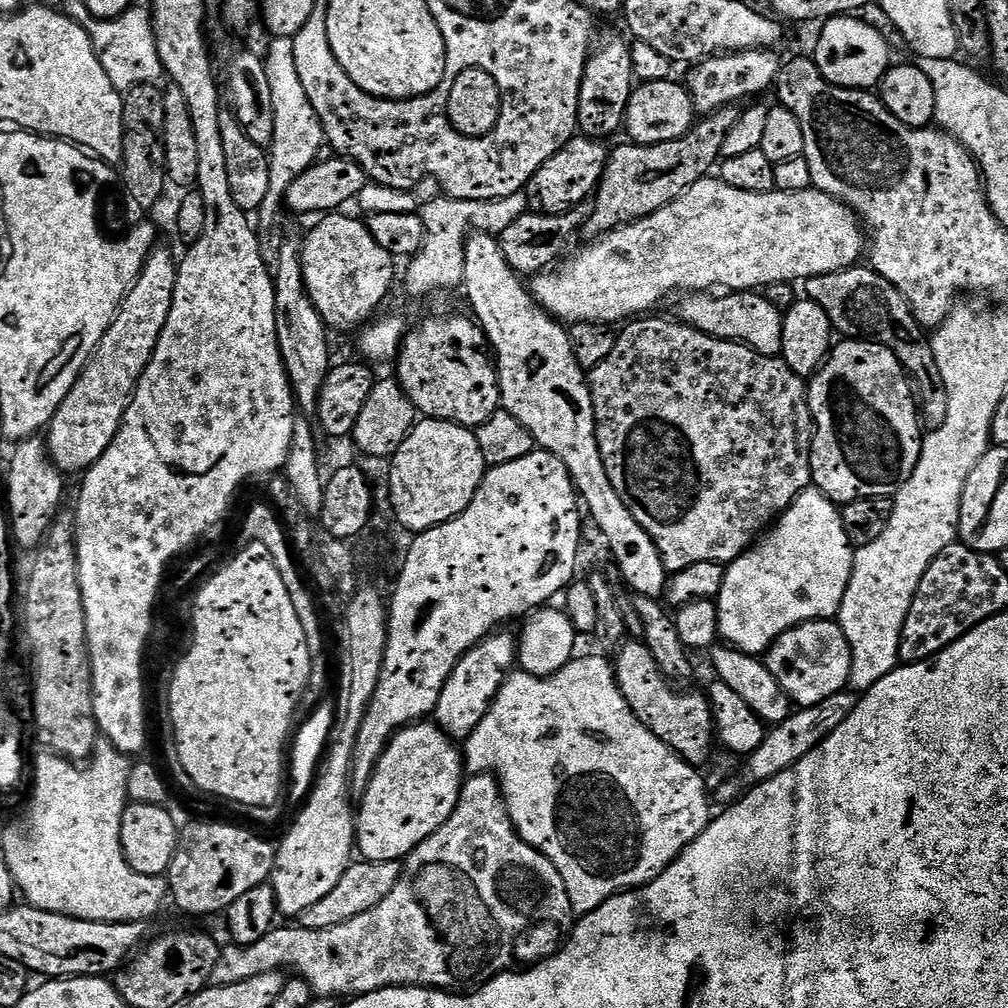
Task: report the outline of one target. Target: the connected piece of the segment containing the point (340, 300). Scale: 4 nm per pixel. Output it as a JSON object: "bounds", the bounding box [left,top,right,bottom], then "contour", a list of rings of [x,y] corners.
{"bounds":[300,214,398,332],"contour":[[[344,214],[325,215],[321,224],[309,230],[308,237],[303,237],[300,257],[308,296],[322,314],[325,324],[329,329],[341,328],[348,332],[351,328],[363,329],[366,322],[381,311],[380,303],[387,298],[392,279],[395,276],[397,279],[398,268],[396,272],[392,265],[394,258],[374,242],[363,219],[340,215]]]}

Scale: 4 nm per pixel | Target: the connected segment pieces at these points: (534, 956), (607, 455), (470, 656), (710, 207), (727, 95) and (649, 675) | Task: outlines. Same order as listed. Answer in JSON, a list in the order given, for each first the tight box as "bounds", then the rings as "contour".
[{"bounds":[211,774,574,998],"contour":[[[491,774],[469,775],[465,779],[464,788],[460,791],[458,798],[458,806],[454,806],[454,814],[450,814],[447,822],[438,830],[434,830],[434,834],[430,834],[430,838],[426,838],[426,842],[418,845],[406,857],[403,865],[404,873],[398,886],[394,886],[394,890],[390,890],[390,894],[386,894],[386,898],[382,898],[382,902],[378,902],[378,906],[374,906],[374,910],[366,910],[366,914],[358,914],[358,918],[350,918],[350,922],[342,922],[338,926],[330,926],[326,930],[310,930],[299,926],[293,926],[293,928],[277,926],[270,930],[270,934],[266,934],[266,938],[261,938],[250,946],[229,943],[227,946],[221,947],[218,966],[214,966],[211,983],[234,986],[234,982],[246,982],[246,978],[255,978],[258,974],[283,973],[284,968],[289,968],[292,971],[289,973],[304,979],[311,986],[313,993],[320,998],[341,998],[340,996],[355,998],[383,988],[439,988],[442,992],[460,994],[465,990],[479,990],[483,984],[490,983],[500,973],[509,971],[515,965],[512,964],[515,960],[528,960],[524,962],[532,966],[547,960],[572,935],[574,913],[570,906],[570,894],[566,894],[566,882],[562,882],[562,874],[558,870],[558,866],[554,866],[554,862],[550,862],[550,858],[546,858],[546,854],[534,850],[534,846],[527,844],[517,834],[514,822],[508,813],[508,806],[504,801],[504,790],[500,786],[499,779]]]},{"bounds":[586,318,814,574],"contour":[[[636,318],[631,322],[625,323],[619,329],[614,342],[614,350],[606,357],[606,362],[602,362],[597,368],[593,368],[587,373],[586,379],[588,381],[588,389],[592,392],[592,405],[594,406],[594,418],[596,419],[598,450],[602,454],[602,462],[606,466],[606,474],[610,474],[610,482],[614,482],[614,490],[618,490],[618,494],[622,494],[622,502],[626,502],[630,514],[634,514],[634,518],[638,518],[638,526],[642,526],[642,530],[646,530],[646,534],[650,534],[650,538],[658,546],[660,556],[663,558],[664,565],[667,566],[669,573],[675,574],[686,570],[686,566],[694,566],[694,562],[714,562],[715,564],[727,566],[733,560],[738,559],[743,552],[747,552],[756,543],[761,533],[773,521],[783,516],[784,511],[812,484],[812,437],[814,435],[814,425],[812,422],[812,411],[808,405],[808,384],[805,377],[794,374],[794,370],[790,370],[790,366],[780,356],[764,356],[746,344],[738,344],[734,340],[719,340],[717,336],[708,336],[706,333],[700,332],[676,318],[673,318],[673,320],[648,319],[652,318]]]},{"bounds":[434,630,517,742],"contour":[[[508,630],[489,634],[480,643],[474,645],[456,663],[446,686],[442,686],[442,694],[438,698],[434,720],[454,742],[466,741],[470,738],[470,734],[474,734],[474,730],[478,730],[478,722],[482,722],[482,718],[486,718],[498,690],[502,690],[504,681],[517,667],[517,637],[504,631]]]},{"bounds":[530,178,866,326],"contour":[[[705,178],[694,182],[690,190],[686,190],[677,200],[670,202],[662,210],[650,214],[641,220],[634,220],[630,224],[624,224],[621,228],[613,228],[611,232],[599,237],[589,248],[584,248],[573,260],[563,261],[564,269],[561,272],[549,270],[539,273],[531,281],[530,291],[536,298],[536,303],[548,313],[556,317],[565,325],[571,326],[578,322],[594,322],[595,324],[619,325],[621,322],[631,321],[641,314],[648,314],[655,304],[660,304],[664,296],[671,292],[679,294],[704,294],[709,290],[727,290],[728,292],[750,292],[762,290],[767,284],[774,282],[803,282],[812,276],[821,276],[831,272],[840,272],[844,268],[851,268],[856,260],[866,252],[866,232],[862,227],[862,221],[848,205],[836,200],[830,194],[820,192],[814,187],[801,192],[751,192],[750,190],[734,190],[734,186],[726,186],[718,178]]]},{"bounds":[686,48,782,114],"contour":[[[755,48],[749,52],[729,52],[719,56],[710,56],[701,60],[691,69],[692,72],[686,79],[688,93],[692,96],[692,105],[697,113],[711,114],[720,108],[735,105],[736,100],[744,100],[747,96],[756,98],[759,92],[764,92],[773,87],[777,76],[780,75],[782,60],[776,57],[777,53],[772,50]]]},{"bounds":[614,642,717,766],"contour":[[[642,642],[625,643],[615,653],[614,667],[616,670],[616,685],[622,690],[622,698],[626,698],[630,710],[634,710],[638,719],[688,764],[704,766],[704,763],[712,756],[712,744],[717,743],[716,724],[712,721],[712,707],[708,704],[707,695],[695,696],[692,692],[675,692],[672,689],[675,687],[660,672],[658,662],[654,662],[654,654],[650,654],[650,650]]]}]

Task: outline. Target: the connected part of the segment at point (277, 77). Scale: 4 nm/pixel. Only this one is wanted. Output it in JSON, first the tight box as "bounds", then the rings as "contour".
{"bounds":[263,36,325,197],"contour":[[[277,36],[271,41],[268,56],[263,57],[266,78],[270,78],[270,98],[274,102],[274,138],[270,145],[270,193],[284,197],[288,184],[311,164],[317,163],[325,151],[324,127],[310,102],[294,62],[294,42],[290,36]]]}

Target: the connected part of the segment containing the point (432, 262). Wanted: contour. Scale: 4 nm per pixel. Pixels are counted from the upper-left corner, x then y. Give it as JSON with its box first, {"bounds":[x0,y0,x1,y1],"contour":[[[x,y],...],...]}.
{"bounds":[402,192,530,296],"contour":[[[515,192],[506,198],[498,198],[497,200],[454,200],[443,194],[437,195],[437,197],[437,200],[428,200],[425,204],[423,201],[422,207],[419,209],[418,214],[426,226],[424,245],[420,248],[420,253],[417,256],[411,257],[409,264],[412,265],[405,272],[403,269],[402,272],[404,288],[412,296],[432,296],[435,292],[448,292],[451,288],[459,289],[464,283],[466,242],[470,233],[475,230],[498,234],[502,230],[506,230],[506,226],[518,222],[518,218],[522,218],[530,208],[528,197],[524,192]]]}

